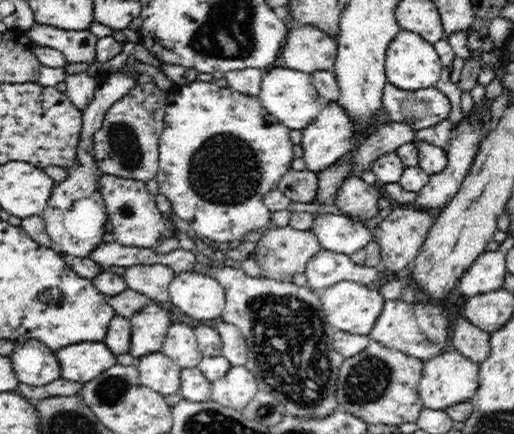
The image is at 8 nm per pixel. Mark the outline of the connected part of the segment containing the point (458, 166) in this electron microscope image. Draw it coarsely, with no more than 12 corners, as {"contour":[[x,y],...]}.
{"contour":[[473,112],[452,129],[448,120],[416,130],[414,141],[442,147],[446,169],[429,176],[417,209],[442,209],[458,193],[486,137]]}

